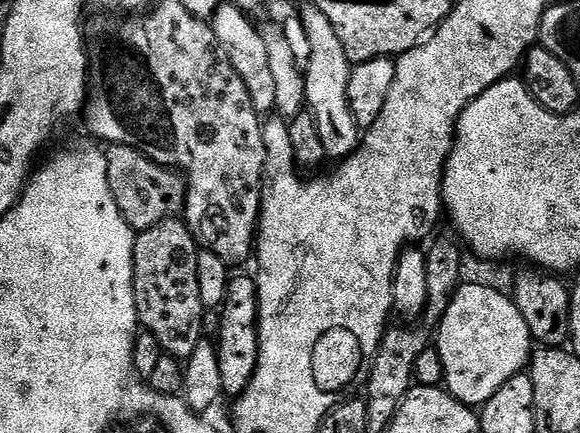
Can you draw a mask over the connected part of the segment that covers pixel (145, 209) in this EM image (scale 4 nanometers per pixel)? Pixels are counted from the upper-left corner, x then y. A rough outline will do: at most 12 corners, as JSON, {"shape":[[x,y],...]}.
{"shape":[[120,143],[105,154],[113,201],[138,233],[184,210],[187,185]]}

